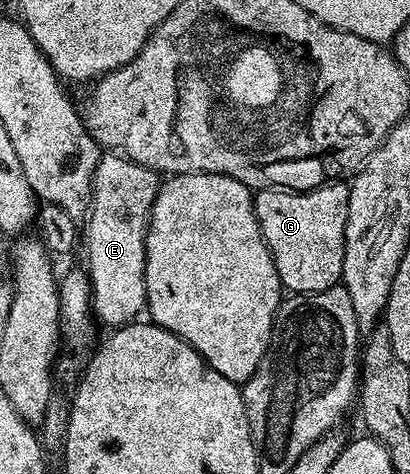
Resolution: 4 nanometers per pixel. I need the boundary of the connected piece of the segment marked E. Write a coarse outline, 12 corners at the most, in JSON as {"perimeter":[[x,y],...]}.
{"perimeter":[[101,154],[82,251],[101,324],[145,310],[146,233],[161,182]]}

